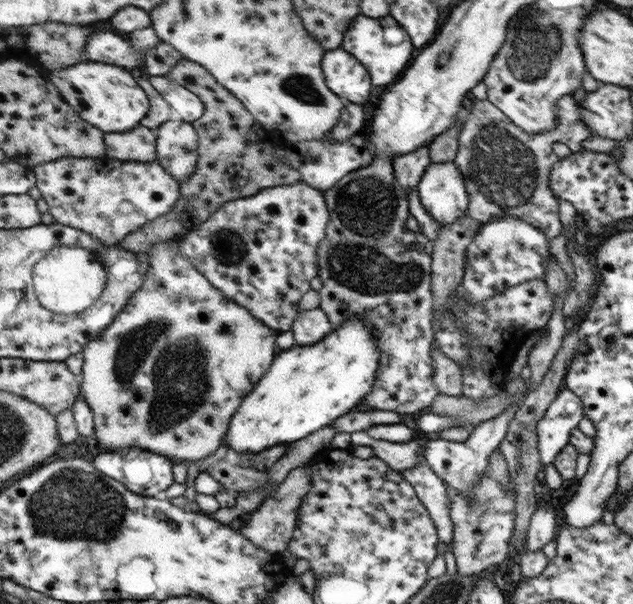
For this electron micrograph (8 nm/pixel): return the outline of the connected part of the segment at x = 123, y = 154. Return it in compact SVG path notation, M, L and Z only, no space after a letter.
M135 127L135 131L125 133L108 133L105 138L107 150L105 155L121 161L138 162L156 161L155 129Z

